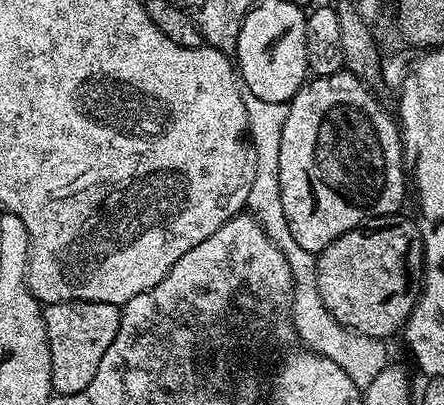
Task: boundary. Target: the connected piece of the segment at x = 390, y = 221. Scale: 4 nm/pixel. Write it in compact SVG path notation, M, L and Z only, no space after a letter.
M389 215L365 223L359 229L346 231L330 247L317 256L316 286L325 307L348 329L362 335L388 339L391 333L399 334L407 323L416 299L420 296L424 275L424 244L420 238L420 227L415 220L405 215Z

